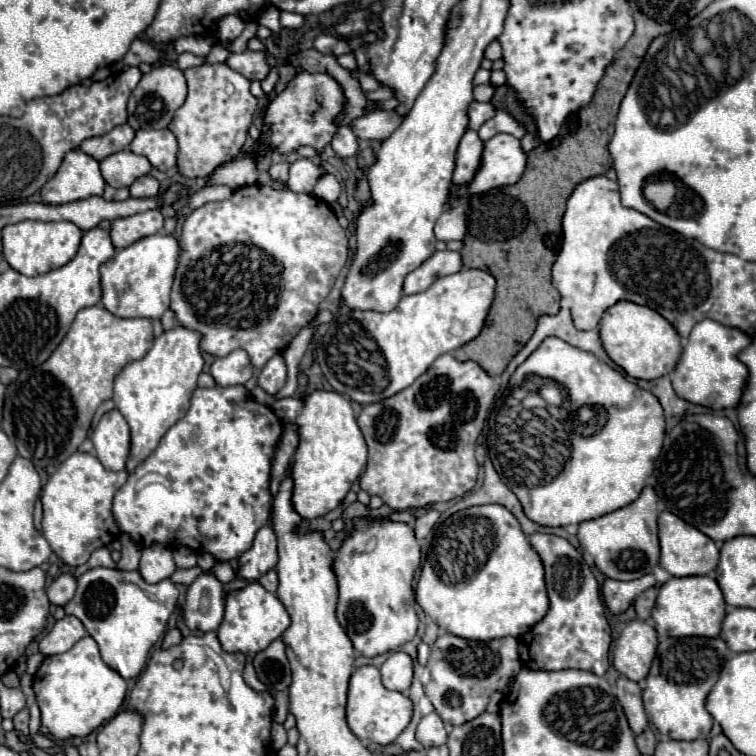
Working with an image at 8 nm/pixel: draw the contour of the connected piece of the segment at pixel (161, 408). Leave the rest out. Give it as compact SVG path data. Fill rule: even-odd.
M176 325L174 329L164 331L142 359L124 365L116 375L114 403L132 431L132 447L126 463L128 471L134 471L154 451L154 447L158 447L162 435L178 419L182 419L182 415L186 415L190 407L190 395L194 393L198 375L204 369L200 339L200 331Z

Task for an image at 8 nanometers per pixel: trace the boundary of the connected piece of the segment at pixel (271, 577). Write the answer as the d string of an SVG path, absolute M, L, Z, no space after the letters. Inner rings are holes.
M268 571L266 575L262 575L262 577L258 579L258 583L260 583L262 587L266 587L270 593L276 593L276 589L278 589L278 575L276 575L276 571Z

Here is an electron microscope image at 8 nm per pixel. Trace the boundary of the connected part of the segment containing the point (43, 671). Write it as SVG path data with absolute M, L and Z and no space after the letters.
M86 635L70 651L44 657L42 665L38 667L38 671L34 675L34 693L36 693L36 703L40 707L40 713L42 713L42 725L46 725L48 731L56 739L64 741L70 737L86 737L90 731L98 729L104 721L114 717L116 711L120 709L120 705L124 703L126 681L102 661L96 641L90 635Z

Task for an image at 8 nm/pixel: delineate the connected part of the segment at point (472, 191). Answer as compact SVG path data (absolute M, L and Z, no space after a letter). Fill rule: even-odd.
M498 133L484 143L482 165L468 185L460 191L466 195L478 195L488 189L516 183L526 169L526 151L522 149L520 139L508 133Z

